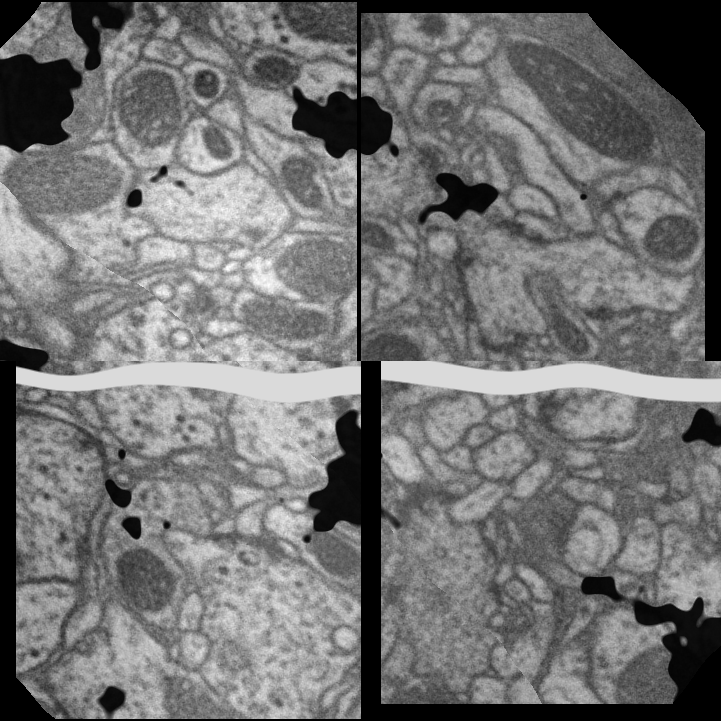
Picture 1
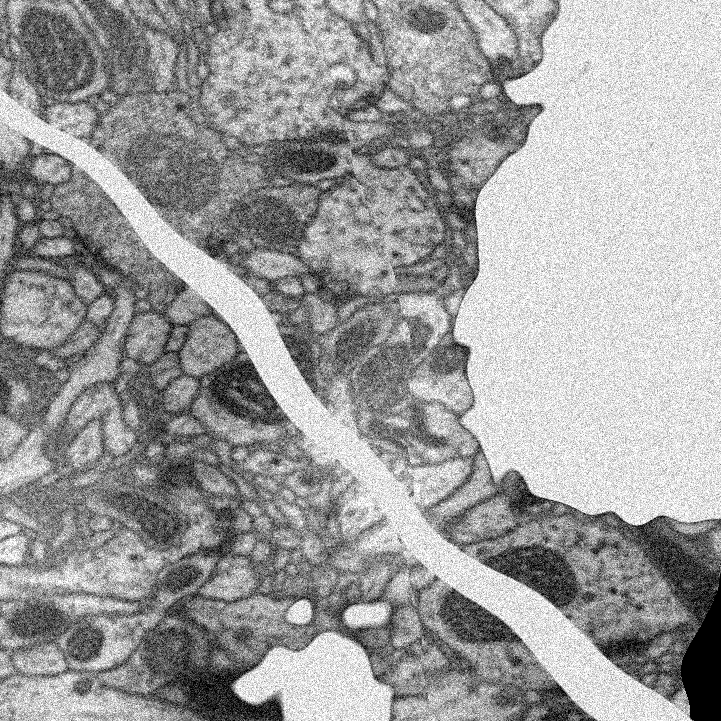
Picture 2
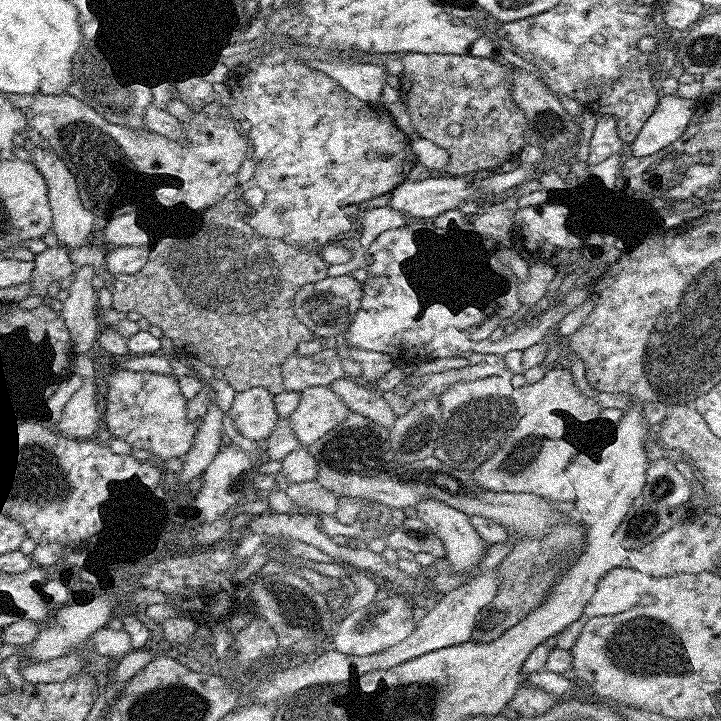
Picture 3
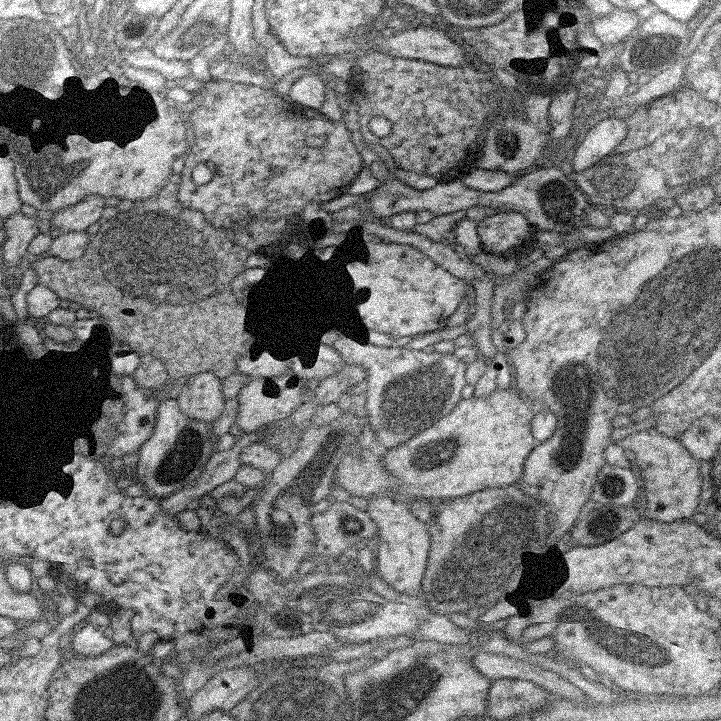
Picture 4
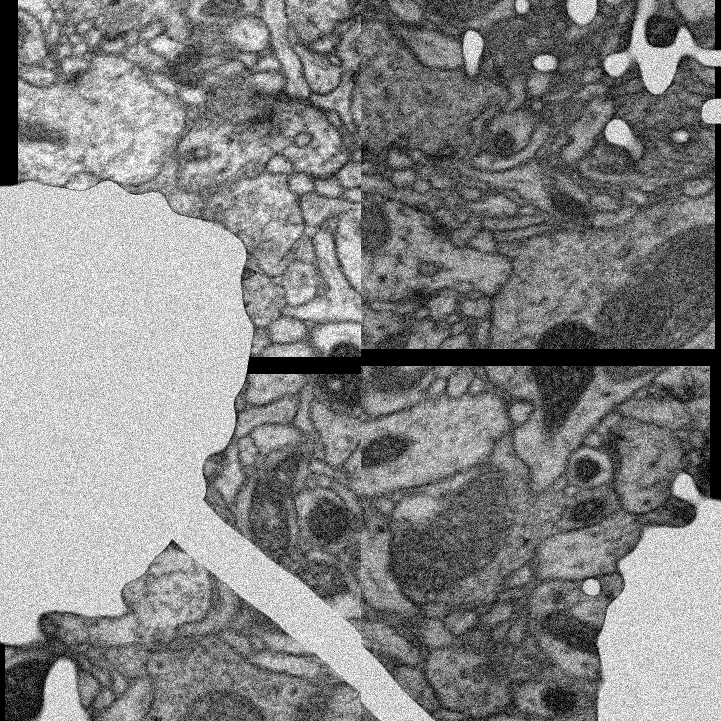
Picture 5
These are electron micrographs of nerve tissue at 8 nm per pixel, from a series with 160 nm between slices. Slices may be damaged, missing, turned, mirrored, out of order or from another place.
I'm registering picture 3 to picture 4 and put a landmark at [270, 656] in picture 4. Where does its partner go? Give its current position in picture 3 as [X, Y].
[302, 665]

